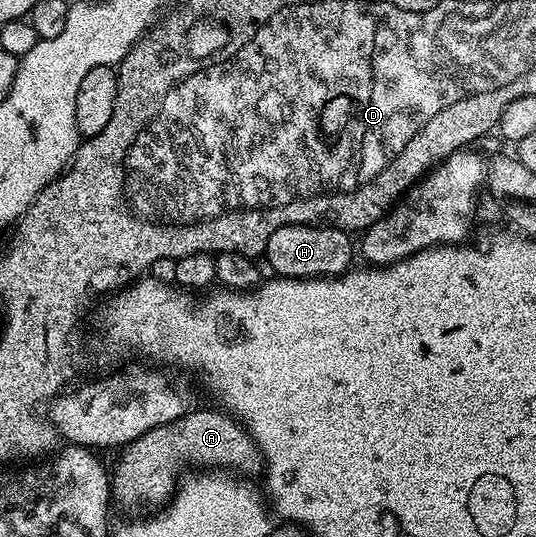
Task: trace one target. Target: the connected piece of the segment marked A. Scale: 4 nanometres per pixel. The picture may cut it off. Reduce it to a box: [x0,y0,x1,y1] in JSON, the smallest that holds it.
[112,409,264,507]

